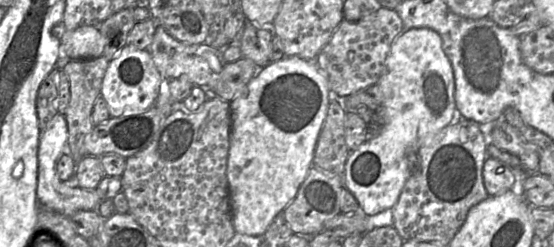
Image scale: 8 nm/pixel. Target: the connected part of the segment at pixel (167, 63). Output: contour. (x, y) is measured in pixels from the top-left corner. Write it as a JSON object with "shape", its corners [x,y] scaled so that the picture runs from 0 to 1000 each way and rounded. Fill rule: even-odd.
{"shape":[[[283,105],[276,166],[264,202],[271,215],[296,324],[339,320],[359,352],[384,356],[408,263],[401,219],[403,198],[383,190],[372,174],[350,182],[325,170],[309,150],[291,105]]]}

